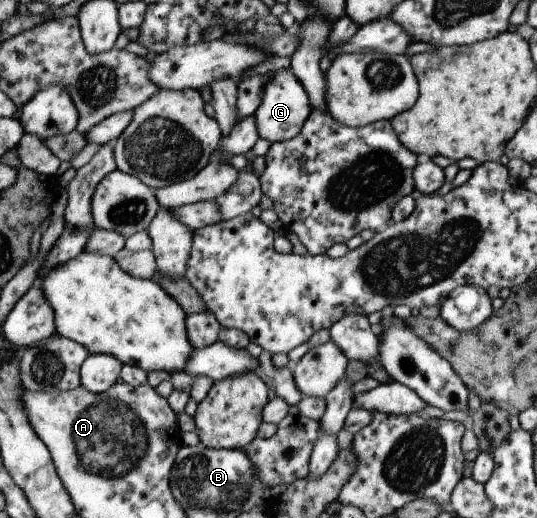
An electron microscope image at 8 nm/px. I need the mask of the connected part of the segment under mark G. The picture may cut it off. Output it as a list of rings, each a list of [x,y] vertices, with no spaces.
[[[289,68],[277,70],[263,84],[263,96],[259,96],[259,107],[253,112],[255,130],[259,139],[269,143],[279,143],[290,140],[299,134],[307,116],[310,116],[311,106],[301,84],[293,77]]]

